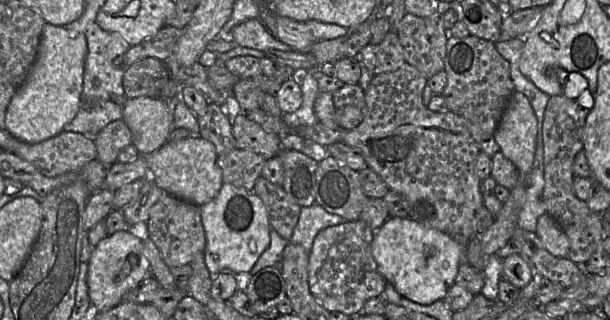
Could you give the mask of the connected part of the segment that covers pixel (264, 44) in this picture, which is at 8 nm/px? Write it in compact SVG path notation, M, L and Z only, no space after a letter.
M249 19L234 26L230 37L237 46L241 47L248 47L264 52L268 50L294 51L291 46L276 39L260 19Z

